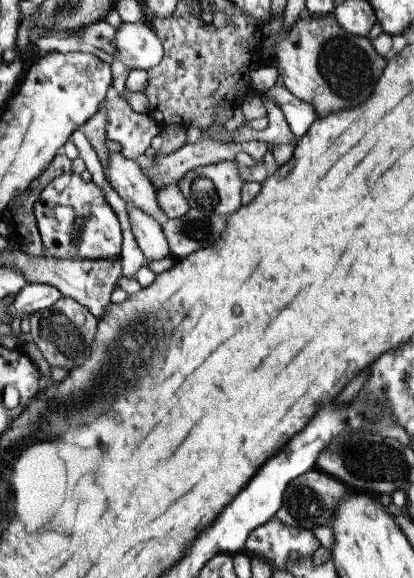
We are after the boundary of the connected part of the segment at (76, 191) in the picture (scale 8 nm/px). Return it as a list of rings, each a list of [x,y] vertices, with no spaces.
[[[66,173],[52,179],[42,189],[38,201],[34,201],[34,216],[38,222],[38,230],[42,237],[45,253],[42,257],[53,259],[111,259],[120,255],[123,245],[123,234],[118,216],[106,201],[106,193],[93,181],[81,179],[80,174]]]

